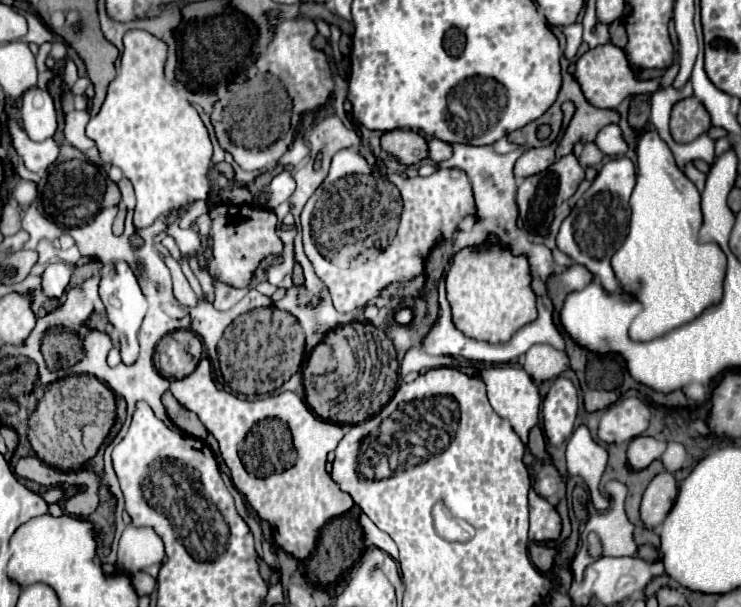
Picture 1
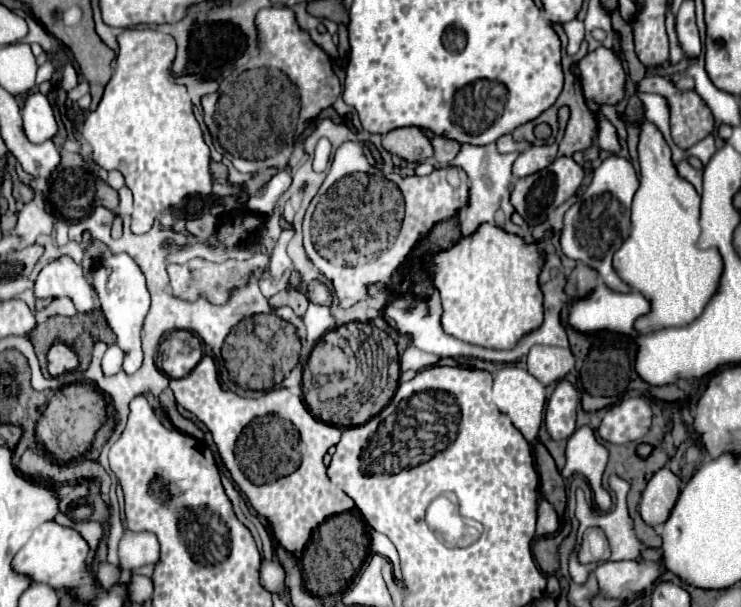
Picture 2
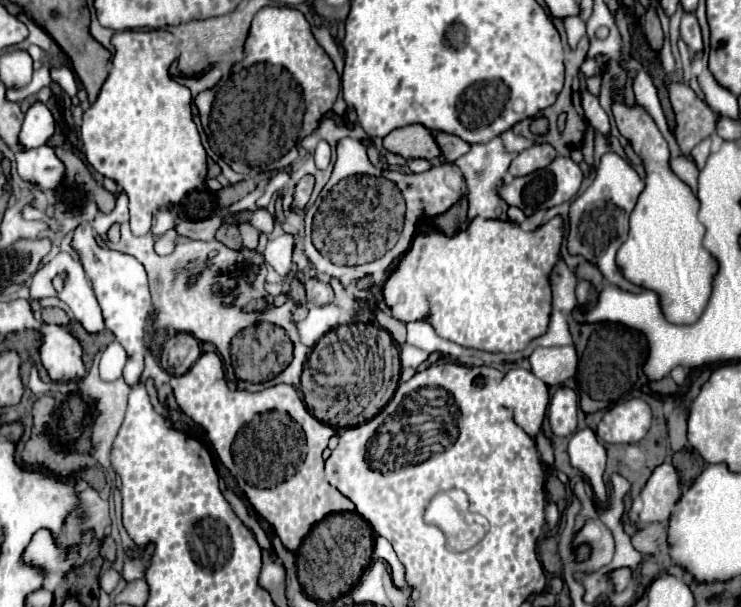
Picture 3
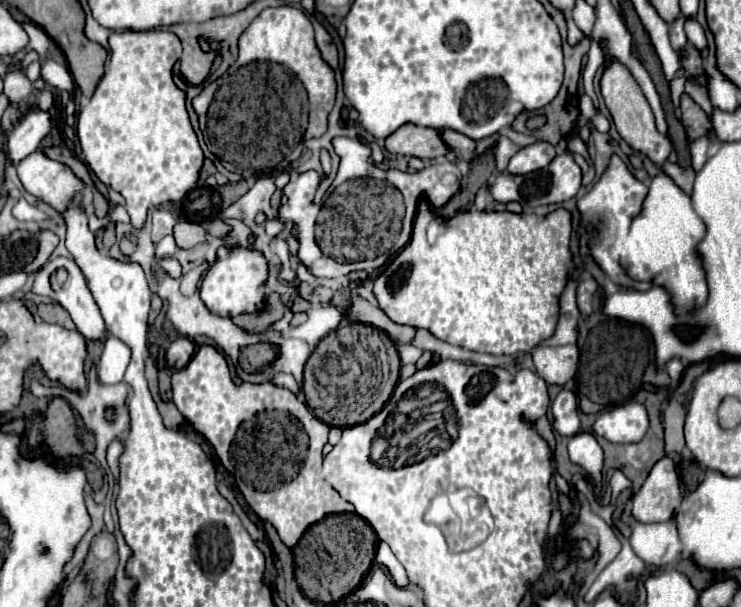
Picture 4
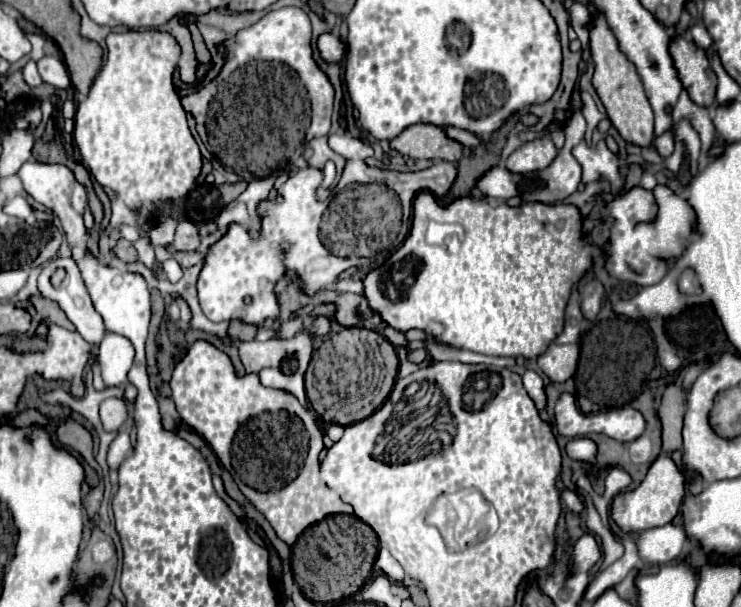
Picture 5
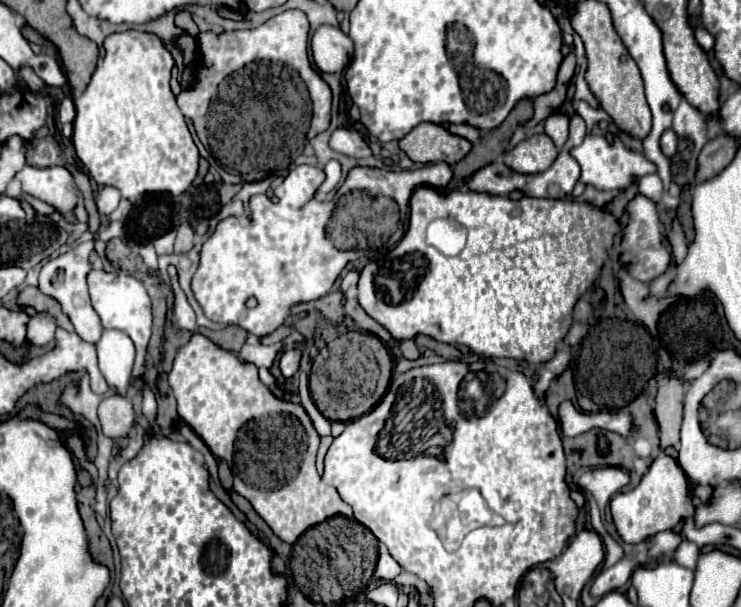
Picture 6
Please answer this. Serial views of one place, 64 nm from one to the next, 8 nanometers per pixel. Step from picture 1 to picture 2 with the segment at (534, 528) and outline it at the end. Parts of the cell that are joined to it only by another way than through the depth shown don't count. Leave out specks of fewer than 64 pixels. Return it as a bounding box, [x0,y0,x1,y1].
[536,498,558,536]

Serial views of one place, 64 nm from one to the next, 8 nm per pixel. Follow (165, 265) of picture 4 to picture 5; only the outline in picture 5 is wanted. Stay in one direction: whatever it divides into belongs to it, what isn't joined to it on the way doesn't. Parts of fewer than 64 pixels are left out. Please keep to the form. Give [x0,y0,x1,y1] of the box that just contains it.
[161,259,183,283]

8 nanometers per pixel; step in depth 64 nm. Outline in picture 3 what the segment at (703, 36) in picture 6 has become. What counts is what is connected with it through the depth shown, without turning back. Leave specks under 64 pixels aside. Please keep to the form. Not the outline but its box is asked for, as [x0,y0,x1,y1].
[680,14,704,52]

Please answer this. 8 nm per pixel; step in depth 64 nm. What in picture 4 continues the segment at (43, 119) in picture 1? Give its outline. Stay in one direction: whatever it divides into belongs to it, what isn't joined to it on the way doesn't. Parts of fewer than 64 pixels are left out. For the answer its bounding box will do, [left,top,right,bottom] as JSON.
[6,110,50,164]

